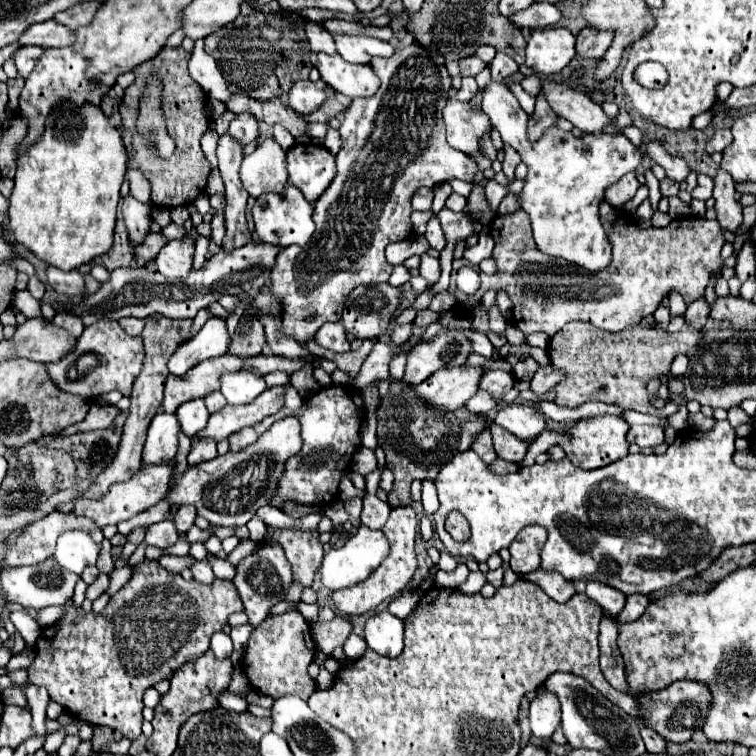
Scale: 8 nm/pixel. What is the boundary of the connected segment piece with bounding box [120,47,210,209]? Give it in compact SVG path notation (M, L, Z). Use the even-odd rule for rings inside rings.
M182 47L174 49L162 49L154 59L138 65L132 69L136 75L134 83L126 89L126 95L120 103L120 115L122 115L122 127L132 133L132 143L130 143L130 167L142 171L142 175L150 181L152 185L152 205L158 209L174 209L180 205L190 205L200 193L204 193L206 179L210 175L210 163L206 161L202 149L200 149L200 137L206 133L210 127L210 121L206 117L206 93L198 83L190 79L188 73L188 59L190 53L186 53ZM148 73L156 73L158 79L164 85L162 93L162 107L168 123L168 133L176 143L176 151L170 159L160 159L152 153L152 149L142 143L140 135L136 133L134 125L134 109L138 109L138 101L142 97L144 89L144 79Z

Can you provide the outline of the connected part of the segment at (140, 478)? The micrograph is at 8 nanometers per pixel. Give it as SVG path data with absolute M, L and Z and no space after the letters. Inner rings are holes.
M144 465L132 479L122 481L122 483L114 483L102 499L80 497L74 503L72 513L78 517L92 519L100 529L104 529L106 525L118 525L120 521L132 519L134 515L138 515L138 513L146 511L148 507L156 505L158 501L162 501L166 495L168 483L170 483L170 469L166 469L166 465Z

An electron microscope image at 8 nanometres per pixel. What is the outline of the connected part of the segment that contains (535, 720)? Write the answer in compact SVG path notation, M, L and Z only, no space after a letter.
M540 691L530 703L530 725L536 739L550 739L560 725L560 705L552 693Z

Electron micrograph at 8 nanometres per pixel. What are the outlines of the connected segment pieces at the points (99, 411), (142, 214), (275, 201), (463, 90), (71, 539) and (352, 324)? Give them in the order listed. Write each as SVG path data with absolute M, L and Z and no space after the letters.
M92 403L86 419L82 423L77 423L58 433L59 436L71 436L77 432L85 432L88 429L104 429L108 427L114 417L118 415L118 409L114 405L106 405L106 403Z
M126 195L122 203L122 215L128 227L130 243L140 243L142 237L146 237L146 233L150 231L150 207L140 203L132 195Z
M286 183L286 187L280 193L264 193L256 199L256 205L252 209L256 235L260 241L278 245L278 247L290 247L290 245L306 245L308 239L314 233L314 221L312 221L312 205L302 197L294 185Z
M462 77L462 87L456 93L458 101L470 101L474 95L478 93L478 85L474 81L474 77Z
M70 531L58 537L54 559L62 569L80 575L84 567L96 563L98 553L100 553L100 547L90 539L88 533Z
M388 283L356 287L342 313L342 325L346 333L356 339L380 337L388 331L388 321L400 305L400 289Z

